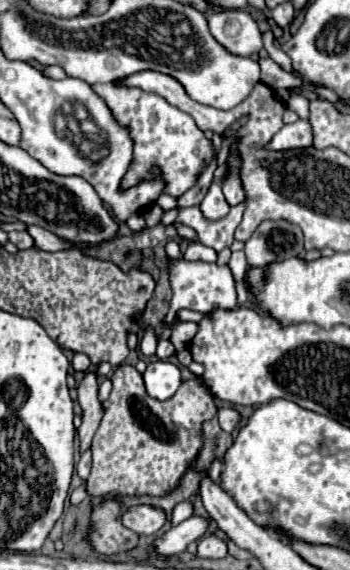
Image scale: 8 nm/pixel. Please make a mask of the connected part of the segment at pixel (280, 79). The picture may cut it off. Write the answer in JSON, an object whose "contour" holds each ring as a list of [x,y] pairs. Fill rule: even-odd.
{"contour":[[[257,59],[257,63],[261,65],[261,81],[271,87],[271,89],[279,89],[279,87],[287,87],[291,89],[293,85],[301,85],[301,81],[293,75],[283,71],[273,59]]]}

